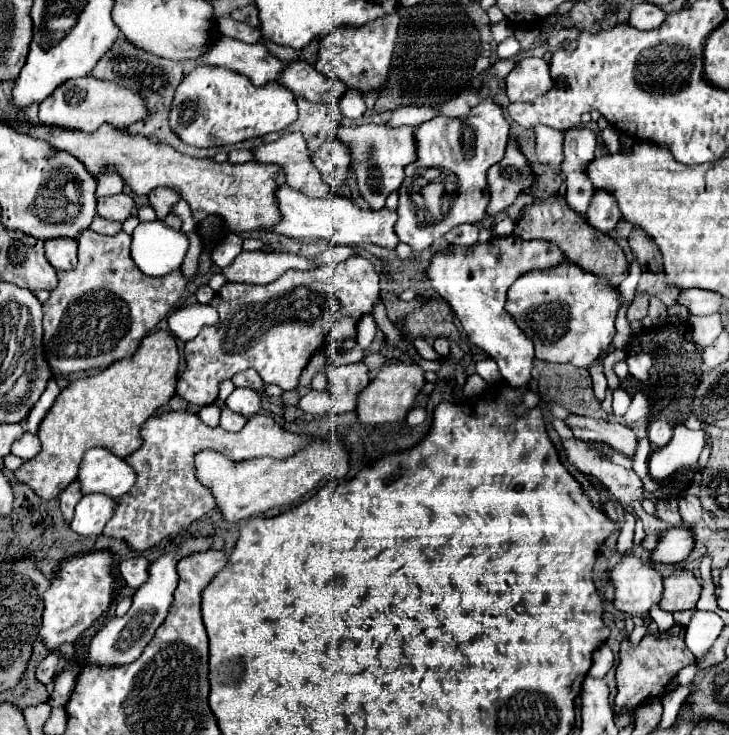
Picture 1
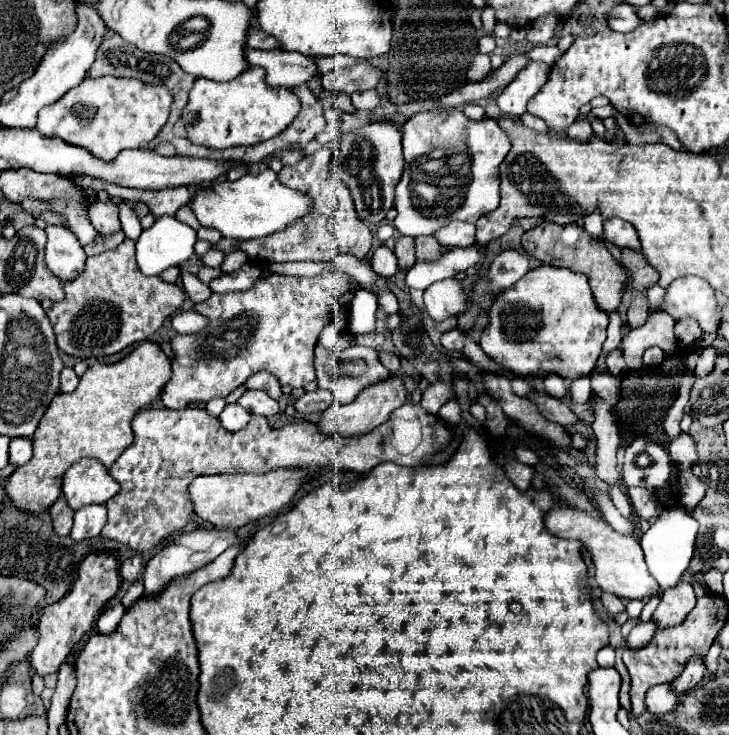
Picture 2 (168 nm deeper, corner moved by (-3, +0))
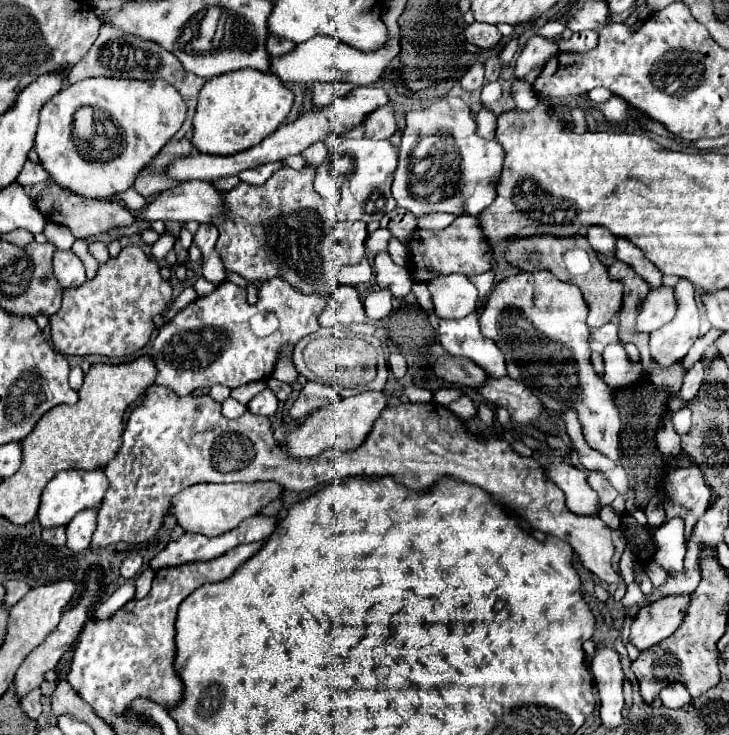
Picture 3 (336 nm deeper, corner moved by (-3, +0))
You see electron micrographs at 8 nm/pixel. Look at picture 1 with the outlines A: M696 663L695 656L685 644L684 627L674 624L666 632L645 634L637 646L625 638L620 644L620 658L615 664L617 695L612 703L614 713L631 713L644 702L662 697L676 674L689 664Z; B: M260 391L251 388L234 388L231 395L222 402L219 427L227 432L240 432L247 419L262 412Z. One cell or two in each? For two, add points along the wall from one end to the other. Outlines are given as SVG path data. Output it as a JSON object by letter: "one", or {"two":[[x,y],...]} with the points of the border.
{"A":"one","B":{"two":[[223,406],[235,411],[247,418]]}}

